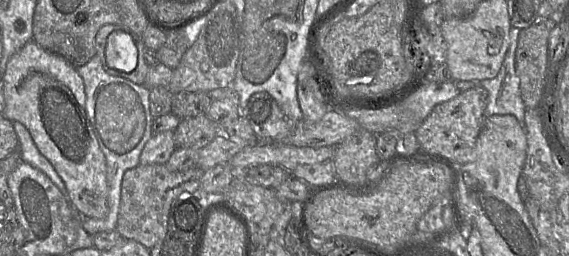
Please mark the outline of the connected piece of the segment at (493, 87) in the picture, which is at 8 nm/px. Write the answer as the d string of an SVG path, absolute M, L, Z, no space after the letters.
M510 29L510 45L498 75L492 79L481 80L481 86L488 91L487 116L510 114L516 117L524 128L526 106L523 102L519 77L515 69L515 52L520 29Z

